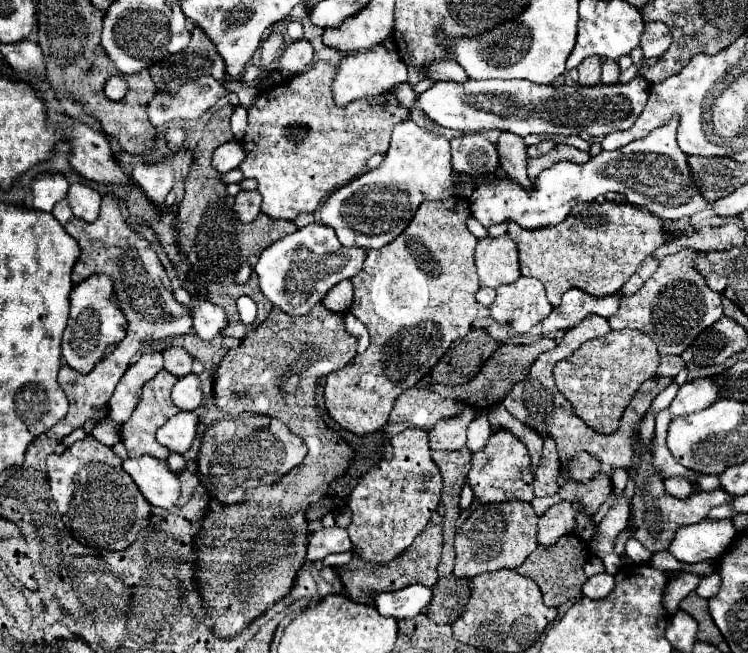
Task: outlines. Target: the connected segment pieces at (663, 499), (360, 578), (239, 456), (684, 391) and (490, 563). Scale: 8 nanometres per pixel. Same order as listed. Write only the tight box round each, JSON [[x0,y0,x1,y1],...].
[[627,434,731,552],[339,512,443,604],[197,418,305,504],[671,378,719,416],[453,500,537,578]]

